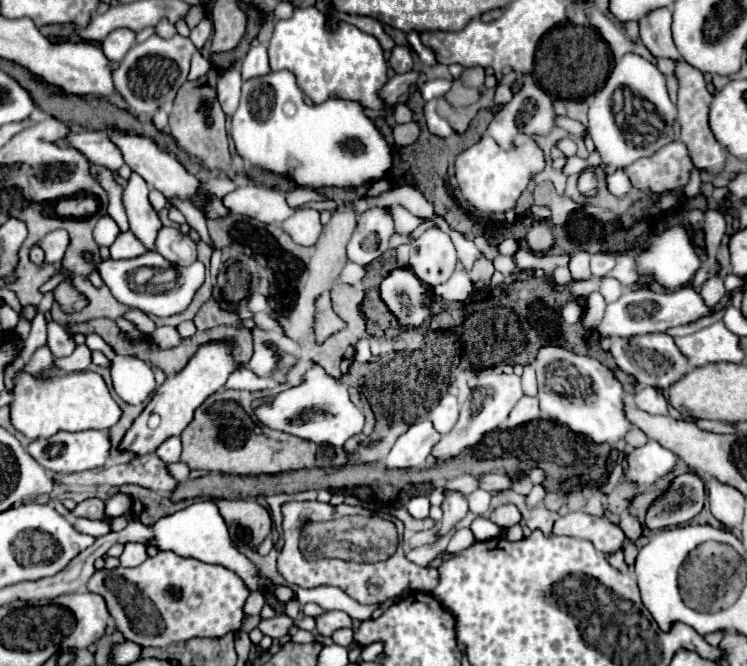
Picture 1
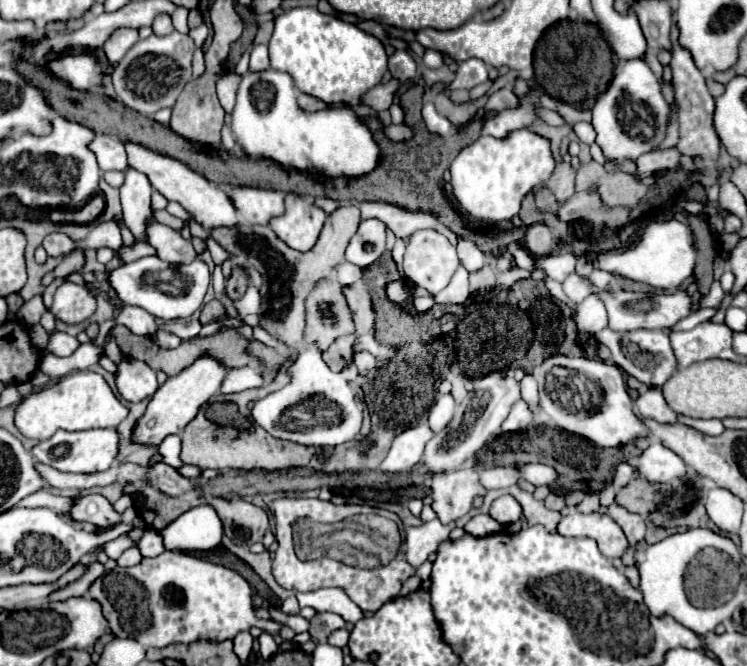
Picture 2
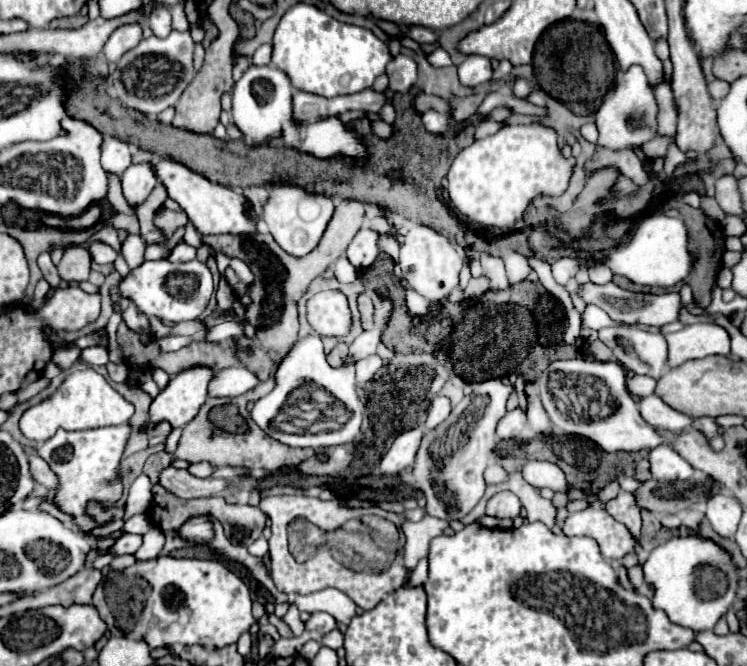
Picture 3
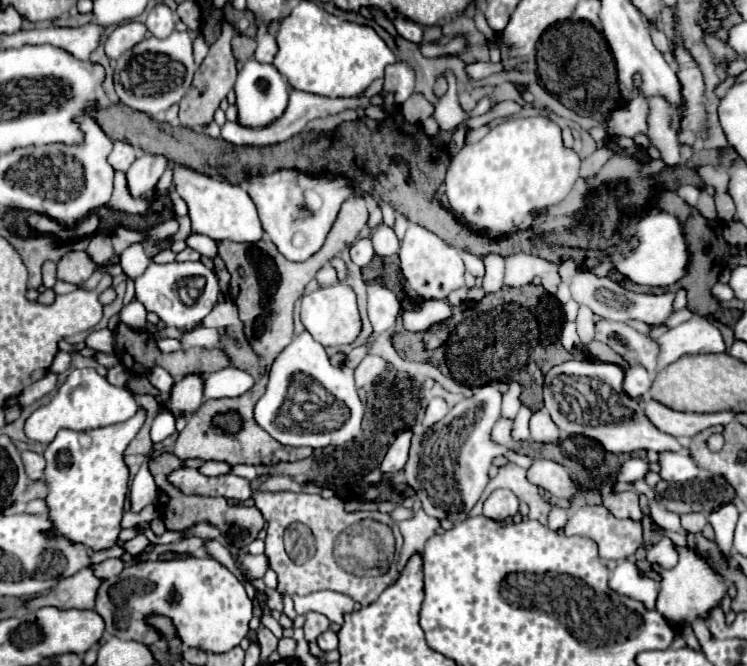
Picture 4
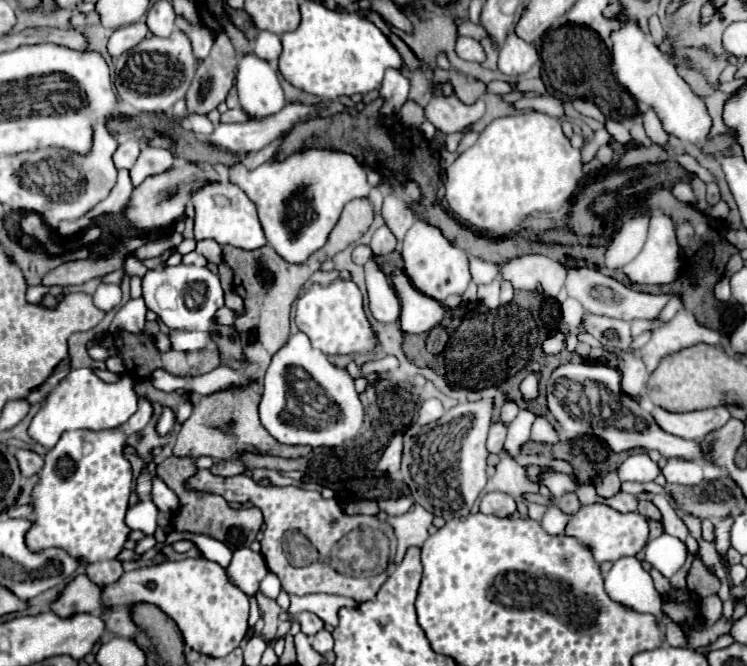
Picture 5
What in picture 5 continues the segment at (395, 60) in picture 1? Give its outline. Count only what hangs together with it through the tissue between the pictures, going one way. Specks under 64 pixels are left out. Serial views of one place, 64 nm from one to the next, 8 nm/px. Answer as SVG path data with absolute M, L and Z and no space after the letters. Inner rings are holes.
M390 68L384 76L382 88L380 88L380 98L384 100L384 104L380 106L380 116L388 116L400 110L400 106L406 102L410 90L410 82L408 78L400 72Z

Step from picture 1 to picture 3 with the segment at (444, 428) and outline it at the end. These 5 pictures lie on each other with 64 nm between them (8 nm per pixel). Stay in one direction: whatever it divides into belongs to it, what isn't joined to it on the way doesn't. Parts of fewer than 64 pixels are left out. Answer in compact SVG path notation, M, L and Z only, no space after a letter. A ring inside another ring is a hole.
M434 398L430 402L430 408L428 408L428 418L426 418L426 428L432 430L436 428L440 422L444 422L450 414L450 402L446 398Z

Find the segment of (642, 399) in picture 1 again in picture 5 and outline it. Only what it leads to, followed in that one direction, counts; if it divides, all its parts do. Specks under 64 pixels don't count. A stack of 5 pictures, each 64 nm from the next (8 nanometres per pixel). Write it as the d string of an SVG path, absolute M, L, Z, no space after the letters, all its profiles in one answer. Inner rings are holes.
M714 406L684 414L674 414L662 408L654 408L652 416L666 432L672 432L674 436L688 440L704 440L710 432L720 430L730 420L730 412L724 406Z

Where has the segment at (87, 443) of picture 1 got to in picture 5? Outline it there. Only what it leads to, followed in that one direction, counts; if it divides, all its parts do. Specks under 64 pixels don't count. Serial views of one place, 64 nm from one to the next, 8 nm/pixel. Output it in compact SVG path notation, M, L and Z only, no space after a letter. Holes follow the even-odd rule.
M138 398L138 412L124 424L124 428L116 428L112 432L64 432L60 442L50 448L44 456L44 468L38 474L38 484L32 490L30 506L32 506L32 526L26 532L26 546L30 552L42 552L46 548L62 548L72 558L76 558L80 564L92 564L98 560L114 560L124 548L124 542L128 540L130 528L124 522L126 510L128 510L128 498L132 494L132 466L124 458L122 446L128 440L128 436L140 432L152 418L154 408L148 398Z

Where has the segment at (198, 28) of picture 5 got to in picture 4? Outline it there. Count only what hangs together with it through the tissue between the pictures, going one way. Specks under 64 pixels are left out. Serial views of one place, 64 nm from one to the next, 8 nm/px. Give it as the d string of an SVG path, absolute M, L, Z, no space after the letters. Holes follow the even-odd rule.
M194 36L194 60L196 64L200 64L204 60L204 56L208 54L208 44L204 40L204 36Z

